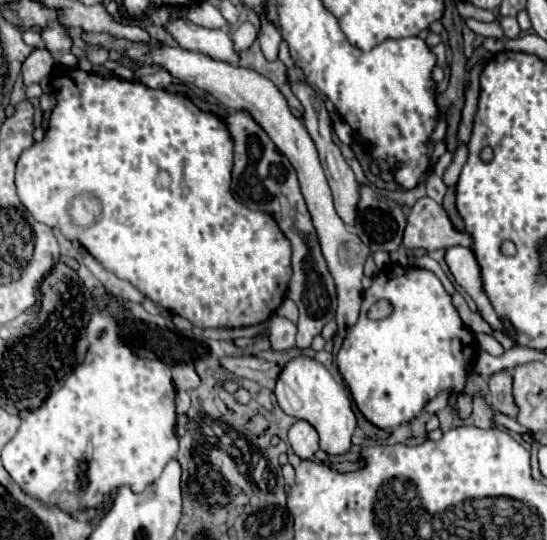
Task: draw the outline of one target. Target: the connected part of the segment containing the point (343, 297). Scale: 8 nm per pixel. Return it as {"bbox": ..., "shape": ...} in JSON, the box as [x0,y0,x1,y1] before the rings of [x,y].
{"bbox":[84,34,370,338],"shape":[[[84,34],[84,40],[90,44],[100,44],[108,50],[118,50],[118,48],[126,48],[126,56],[130,56],[134,62],[146,66],[146,64],[162,64],[166,70],[170,70],[172,76],[176,76],[178,80],[182,80],[184,84],[192,82],[198,88],[210,92],[218,102],[224,104],[224,108],[228,112],[250,112],[250,116],[264,128],[264,132],[270,136],[270,140],[276,144],[276,148],[290,160],[290,164],[294,166],[296,174],[298,174],[298,182],[302,188],[302,196],[306,200],[308,212],[312,216],[312,224],[316,228],[318,234],[318,242],[324,254],[324,260],[330,268],[330,274],[334,278],[336,284],[336,294],[338,294],[338,310],[336,310],[336,324],[338,324],[338,336],[346,338],[350,328],[356,324],[358,316],[360,316],[360,304],[362,304],[362,268],[364,262],[370,254],[370,250],[366,248],[366,244],[362,244],[362,240],[358,240],[358,236],[354,232],[350,232],[350,228],[338,218],[334,207],[333,197],[330,194],[330,186],[328,180],[324,176],[322,164],[318,160],[318,152],[316,146],[306,130],[306,126],[302,124],[302,120],[298,120],[290,108],[286,98],[280,94],[280,90],[262,74],[236,66],[236,64],[226,64],[220,60],[214,60],[206,54],[200,52],[190,52],[190,50],[182,50],[182,48],[158,48],[152,50],[146,44],[136,44],[130,40],[122,40],[122,38],[112,38],[108,34]]]}

